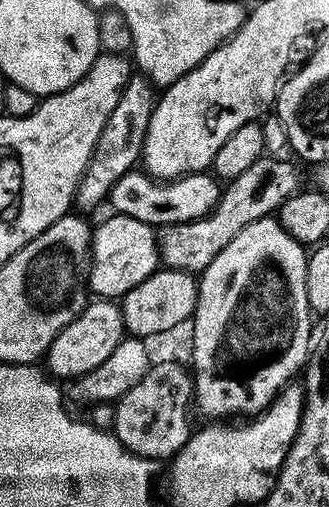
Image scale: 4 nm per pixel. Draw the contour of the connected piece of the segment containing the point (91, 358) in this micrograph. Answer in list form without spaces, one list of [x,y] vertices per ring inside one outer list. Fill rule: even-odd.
[[[92,300],[85,306],[77,318],[70,320],[58,336],[54,336],[54,344],[50,344],[46,355],[46,370],[53,379],[69,378],[75,380],[89,374],[102,360],[110,360],[110,352],[118,348],[118,344],[125,338],[124,321],[119,305],[112,300]]]

